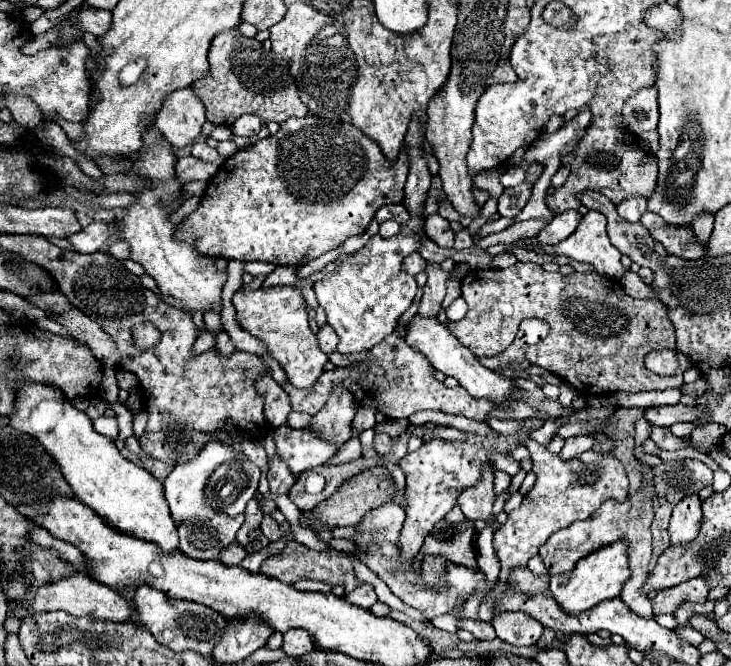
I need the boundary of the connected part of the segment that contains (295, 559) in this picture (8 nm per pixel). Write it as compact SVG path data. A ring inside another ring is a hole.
M266 515L260 523L260 529L262 533L268 537L268 539L284 539L286 545L280 553L268 557L264 563L262 563L262 569L260 573L264 575L270 575L270 577L276 577L278 581L282 583L296 583L300 579L316 579L316 581L324 581L324 583L330 583L330 585L342 585L346 589L346 593L354 591L358 585L362 585L362 581L356 579L354 575L354 567L352 567L352 561L348 557L348 553L344 551L336 551L336 549L324 549L324 551L316 551L316 549L310 549L302 543L298 543L294 537L284 537L280 533L280 527L278 523Z

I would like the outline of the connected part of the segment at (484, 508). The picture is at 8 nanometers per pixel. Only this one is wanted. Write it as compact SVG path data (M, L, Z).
M492 465L482 467L482 479L478 485L472 485L470 489L464 489L458 495L458 507L468 519L484 519L488 521L492 517L492 505L494 505L494 469Z

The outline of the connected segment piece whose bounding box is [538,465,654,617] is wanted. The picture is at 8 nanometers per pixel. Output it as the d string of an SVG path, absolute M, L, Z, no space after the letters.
M640 465L640 473L646 481L646 487L638 489L638 493L628 495L628 501L618 503L618 501L606 501L598 513L594 513L594 517L590 517L590 521L578 521L566 529L560 529L558 533L550 535L550 541L546 541L546 545L542 545L538 557L544 561L544 565L548 567L550 575L556 573L568 573L570 569L574 569L576 561L586 557L588 553L592 553L594 549L600 549L604 545L610 545L614 541L618 541L620 537L626 537L628 541L628 563L631 576L626 582L626 587L622 587L620 599L640 617L654 617L652 615L652 603L650 599L642 593L642 586L649 576L648 565L650 557L652 557L652 535L650 535L650 525L654 519L652 513L652 495L654 495L654 471L648 465Z

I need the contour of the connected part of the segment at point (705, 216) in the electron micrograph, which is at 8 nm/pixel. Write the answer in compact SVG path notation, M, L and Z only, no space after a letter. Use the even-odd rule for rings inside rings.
M698 213L698 217L694 217L694 221L692 221L692 227L694 227L696 237L704 243L710 237L710 233L712 233L714 215L712 213Z

